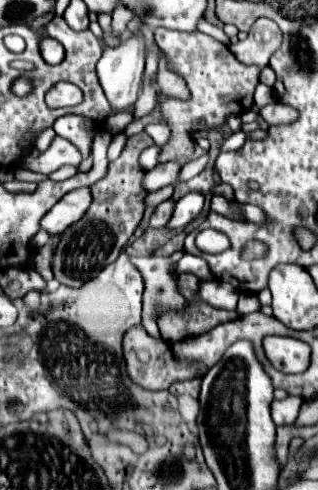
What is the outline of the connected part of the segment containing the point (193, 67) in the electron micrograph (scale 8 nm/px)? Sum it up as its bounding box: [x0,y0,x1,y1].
[155,28,259,162]

